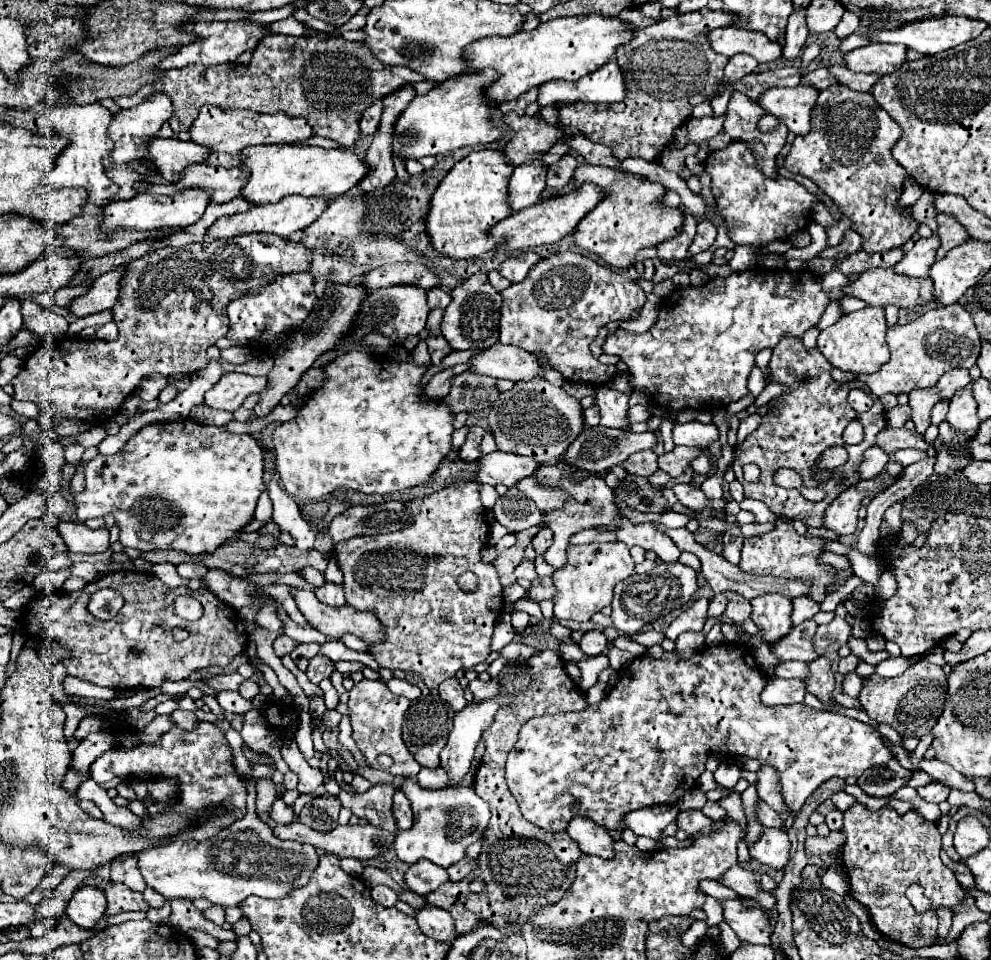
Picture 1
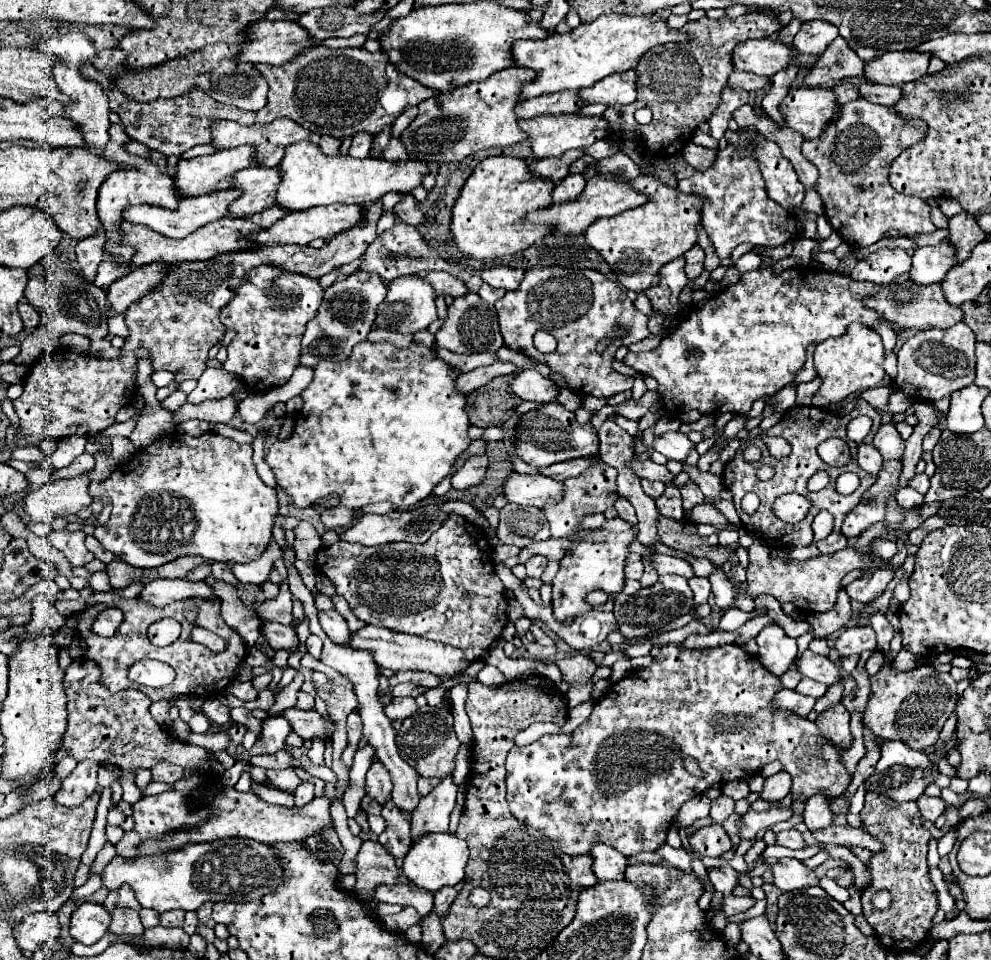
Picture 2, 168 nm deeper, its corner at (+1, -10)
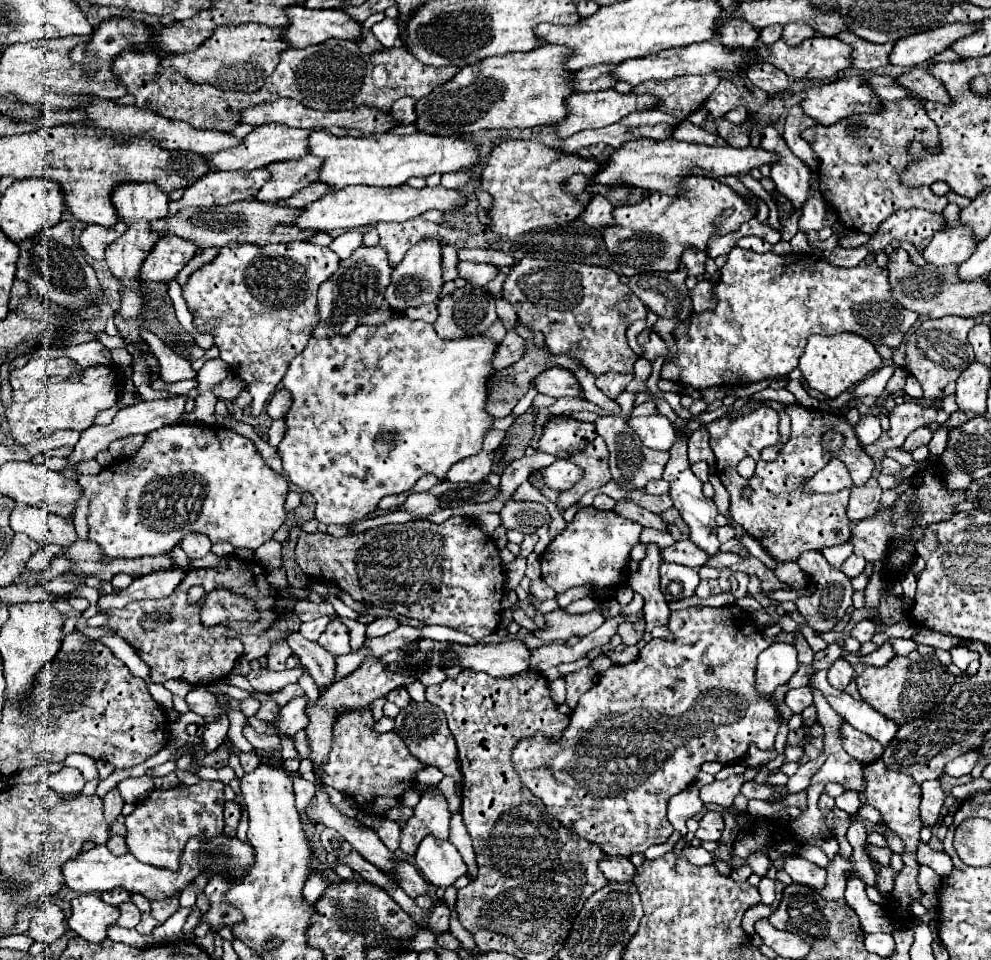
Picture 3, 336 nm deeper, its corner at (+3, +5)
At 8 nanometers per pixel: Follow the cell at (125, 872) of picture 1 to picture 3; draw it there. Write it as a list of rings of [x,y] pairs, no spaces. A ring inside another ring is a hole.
[[[123,890],[103,892],[103,894],[101,894],[101,900],[107,902],[107,904],[113,904],[113,906],[119,906],[119,904],[123,904],[123,902],[129,900],[129,892],[123,892]]]

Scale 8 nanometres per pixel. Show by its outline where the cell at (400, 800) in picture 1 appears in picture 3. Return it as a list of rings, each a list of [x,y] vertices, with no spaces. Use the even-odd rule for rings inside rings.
[[[375,820],[373,822],[373,830],[377,832],[377,836],[381,838],[381,842],[391,850],[399,850],[399,834],[401,834],[401,828],[397,822],[393,820]]]

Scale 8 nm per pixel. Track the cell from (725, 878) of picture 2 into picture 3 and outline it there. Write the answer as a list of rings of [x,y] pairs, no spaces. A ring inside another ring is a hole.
[[[685,846],[679,854],[685,860],[689,860],[691,864],[695,864],[695,866],[703,866],[703,864],[711,864],[713,862],[711,854],[705,848],[701,848],[701,846]]]

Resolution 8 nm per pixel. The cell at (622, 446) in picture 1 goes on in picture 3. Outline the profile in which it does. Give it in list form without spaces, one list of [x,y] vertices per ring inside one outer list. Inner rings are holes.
[[[537,450],[533,456],[523,456],[519,460],[513,460],[511,464],[507,464],[507,468],[503,468],[503,472],[501,472],[501,492],[499,492],[497,500],[507,502],[509,496],[517,490],[517,486],[521,482],[525,482],[525,478],[529,476],[531,470],[547,468],[555,460],[557,460],[555,456],[547,456],[545,452]]]

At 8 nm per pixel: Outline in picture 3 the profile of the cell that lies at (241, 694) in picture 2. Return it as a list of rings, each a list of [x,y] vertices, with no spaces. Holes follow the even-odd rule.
[[[295,668],[295,670],[281,670],[281,672],[271,672],[271,670],[257,670],[257,672],[251,672],[247,676],[247,680],[251,682],[251,686],[257,690],[257,692],[263,692],[263,694],[273,694],[273,692],[279,692],[283,686],[287,684],[295,684],[301,674],[305,674],[305,668]]]

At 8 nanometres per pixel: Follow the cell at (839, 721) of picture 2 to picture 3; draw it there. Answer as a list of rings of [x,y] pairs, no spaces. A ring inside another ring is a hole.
[[[843,724],[841,728],[841,740],[847,754],[851,754],[859,762],[871,762],[883,754],[883,746],[875,740],[871,740],[867,734],[851,728],[851,724]]]

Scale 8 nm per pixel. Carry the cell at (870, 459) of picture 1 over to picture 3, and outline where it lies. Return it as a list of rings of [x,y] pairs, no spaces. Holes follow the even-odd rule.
[[[867,414],[867,416],[861,416],[861,420],[859,420],[859,424],[857,424],[855,432],[857,432],[859,442],[861,442],[863,446],[869,446],[869,444],[873,444],[873,442],[881,436],[881,432],[883,432],[883,430],[881,430],[879,418],[875,418],[875,416]]]

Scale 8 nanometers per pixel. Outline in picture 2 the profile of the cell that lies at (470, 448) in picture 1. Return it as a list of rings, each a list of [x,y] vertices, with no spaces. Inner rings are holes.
[[[473,455],[465,461],[465,465],[451,477],[453,489],[467,489],[477,485],[487,469],[487,457],[485,455]]]

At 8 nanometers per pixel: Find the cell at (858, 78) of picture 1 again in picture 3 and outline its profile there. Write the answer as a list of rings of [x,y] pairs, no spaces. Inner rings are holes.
[[[913,68],[911,72],[903,74],[897,78],[899,84],[911,92],[915,92],[919,98],[923,100],[931,100],[931,102],[941,102],[941,104],[949,104],[951,96],[945,90],[943,82],[937,80],[935,76],[931,76],[929,72],[925,72],[923,68]]]

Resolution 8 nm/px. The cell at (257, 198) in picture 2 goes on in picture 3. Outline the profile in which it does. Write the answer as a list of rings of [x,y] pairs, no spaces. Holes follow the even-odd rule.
[[[303,156],[299,160],[283,160],[277,164],[269,164],[267,170],[271,172],[271,180],[255,194],[255,200],[285,200],[297,194],[301,188],[319,180],[319,170],[323,160],[317,156]]]

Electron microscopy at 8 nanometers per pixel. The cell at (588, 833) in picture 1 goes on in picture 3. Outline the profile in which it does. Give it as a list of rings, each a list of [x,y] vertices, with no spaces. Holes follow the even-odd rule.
[[[607,858],[599,862],[601,872],[605,874],[605,878],[609,882],[631,882],[633,876],[637,874],[635,866],[629,860],[615,860],[615,858]]]

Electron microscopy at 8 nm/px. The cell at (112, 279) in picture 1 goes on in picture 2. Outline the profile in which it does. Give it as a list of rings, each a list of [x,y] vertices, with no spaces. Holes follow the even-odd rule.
[[[145,265],[137,267],[129,275],[117,279],[107,287],[107,299],[111,303],[111,309],[115,313],[125,313],[127,307],[141,299],[141,295],[149,293],[149,289],[155,289],[161,283],[161,275],[167,269],[167,265]]]

